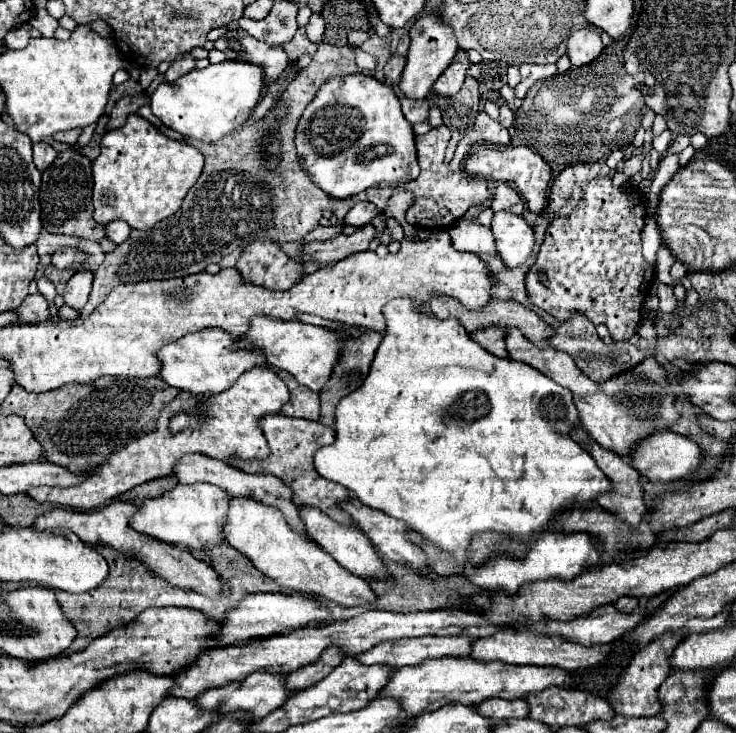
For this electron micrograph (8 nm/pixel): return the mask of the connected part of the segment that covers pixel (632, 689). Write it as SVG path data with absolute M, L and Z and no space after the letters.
M665 631L657 637L653 637L651 643L647 643L645 647L641 647L641 651L635 655L635 659L631 661L631 665L627 667L627 671L621 675L617 687L609 693L609 703L613 705L613 709L621 715L627 717L651 717L651 715L659 715L661 711L661 701L659 701L659 685L667 679L667 675L671 673L671 657L675 647L687 637L687 631Z

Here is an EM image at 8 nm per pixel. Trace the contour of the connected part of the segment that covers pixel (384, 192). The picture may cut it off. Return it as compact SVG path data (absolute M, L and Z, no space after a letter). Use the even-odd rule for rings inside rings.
M369 187L367 189L367 199L383 211L391 193L393 193L393 187Z

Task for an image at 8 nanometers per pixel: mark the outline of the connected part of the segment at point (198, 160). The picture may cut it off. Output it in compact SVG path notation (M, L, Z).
M133 113L129 115L127 123L121 129L107 131L101 141L101 153L93 161L93 205L95 215L93 219L101 225L109 221L123 219L133 229L151 229L155 223L171 217L183 203L187 191L195 185L203 171L203 155L199 149L191 147L185 141L175 141L163 135L157 127L153 127L147 119Z

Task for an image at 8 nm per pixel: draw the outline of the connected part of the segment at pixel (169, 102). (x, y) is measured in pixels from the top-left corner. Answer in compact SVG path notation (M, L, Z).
M225 61L209 65L207 69L195 69L175 83L161 83L151 95L151 111L165 127L199 141L217 141L231 131L239 129L261 99L263 71L251 63Z

